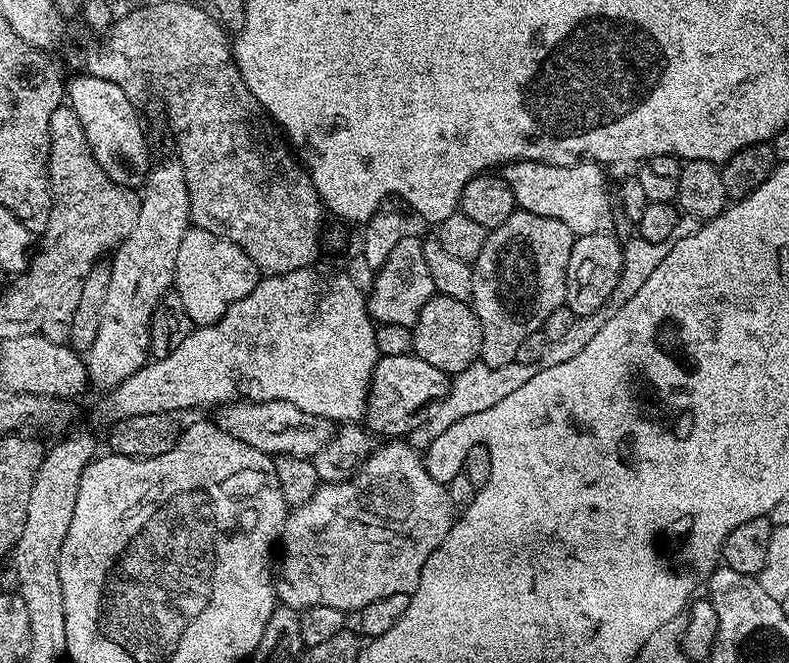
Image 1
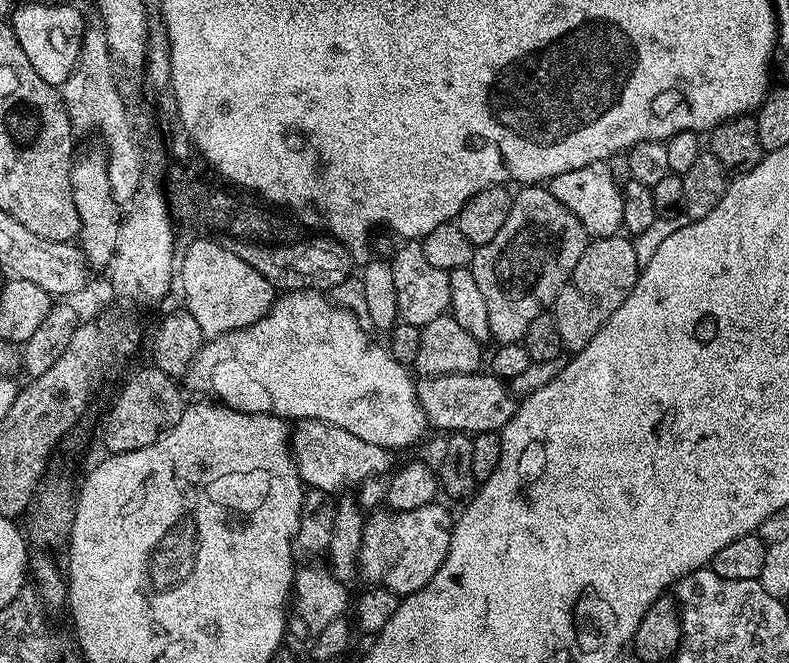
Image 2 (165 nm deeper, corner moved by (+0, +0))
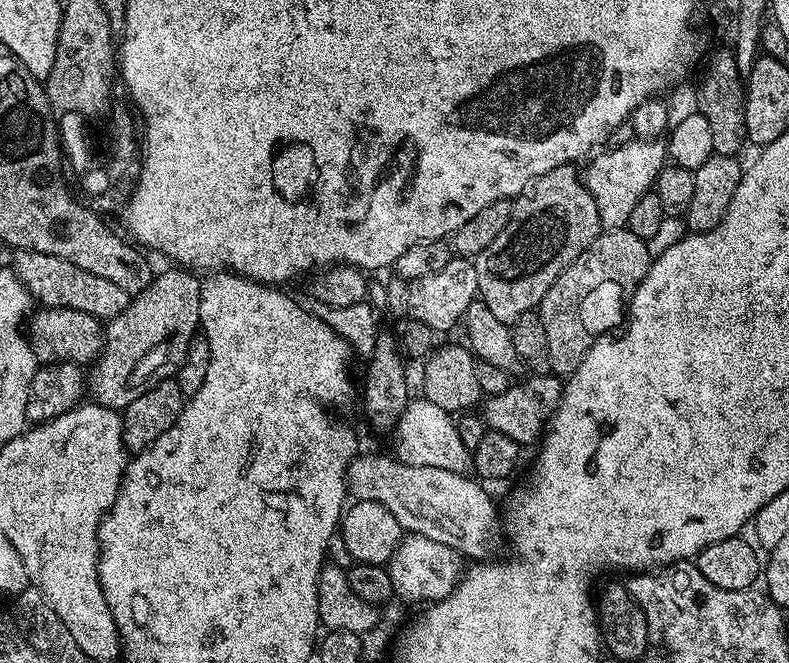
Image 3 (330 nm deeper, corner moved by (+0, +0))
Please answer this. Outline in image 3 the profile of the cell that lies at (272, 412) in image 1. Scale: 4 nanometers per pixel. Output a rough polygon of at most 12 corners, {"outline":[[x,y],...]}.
{"outline":[[360,454],[346,488],[405,533],[480,562],[496,504],[479,479]]}

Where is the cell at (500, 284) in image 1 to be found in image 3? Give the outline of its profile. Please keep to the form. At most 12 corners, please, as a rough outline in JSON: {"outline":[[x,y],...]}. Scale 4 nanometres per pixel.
{"outline":[[576,164],[515,197],[474,257],[509,326],[539,309],[601,231]]}

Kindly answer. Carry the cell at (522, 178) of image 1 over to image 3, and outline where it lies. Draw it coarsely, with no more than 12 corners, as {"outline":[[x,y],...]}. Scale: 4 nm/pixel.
{"outline":[[660,138],[597,151],[582,179],[601,229],[625,227],[666,166]]}

